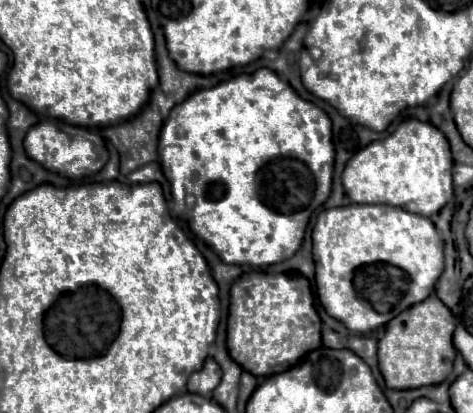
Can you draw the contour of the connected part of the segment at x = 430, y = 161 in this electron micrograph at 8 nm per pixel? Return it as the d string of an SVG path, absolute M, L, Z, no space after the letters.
M409 118L393 134L359 150L343 170L343 188L355 204L389 204L431 216L453 198L453 156L445 134L429 122Z

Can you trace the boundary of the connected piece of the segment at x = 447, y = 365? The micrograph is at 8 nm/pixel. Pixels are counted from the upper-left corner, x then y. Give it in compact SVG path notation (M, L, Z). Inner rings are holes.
M435 294L395 316L395 320L387 324L385 336L379 340L379 370L385 384L395 390L409 390L443 382L455 360L451 342L454 330L455 316Z

